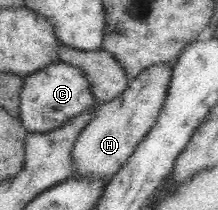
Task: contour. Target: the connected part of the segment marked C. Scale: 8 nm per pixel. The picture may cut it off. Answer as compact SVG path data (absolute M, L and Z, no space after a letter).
M60 60L23 77L19 120L28 133L50 132L88 112L96 102L84 73L79 68Z

